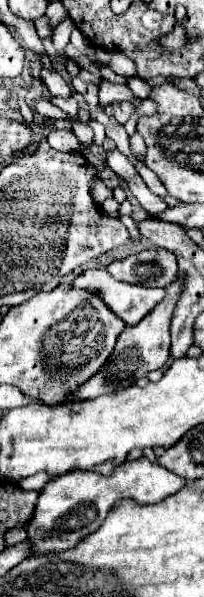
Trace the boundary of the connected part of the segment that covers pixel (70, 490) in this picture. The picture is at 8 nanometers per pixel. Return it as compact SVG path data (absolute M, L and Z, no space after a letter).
M147 458L121 464L121 468L115 468L111 476L89 470L71 470L63 476L55 476L39 492L35 514L25 526L27 538L31 542L31 554L51 554L75 548L79 540L83 540L103 524L109 508L117 500L131 498L137 504L155 504L179 492L183 486L185 480L181 476L167 472L159 464L151 464Z

